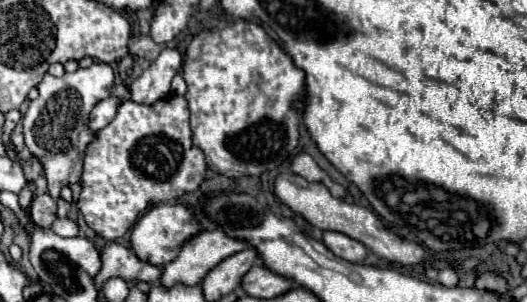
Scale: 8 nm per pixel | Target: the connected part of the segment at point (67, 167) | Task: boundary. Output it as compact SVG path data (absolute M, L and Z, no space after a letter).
M94 62L90 68L78 68L72 74L62 78L46 74L40 82L40 96L30 102L30 108L24 116L24 140L28 150L42 162L48 188L54 198L60 196L60 186L80 184L82 164L88 144L96 138L96 132L88 128L88 118L92 108L110 96L114 86L114 72L104 62Z

